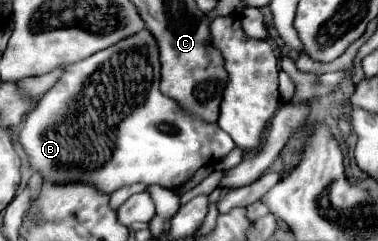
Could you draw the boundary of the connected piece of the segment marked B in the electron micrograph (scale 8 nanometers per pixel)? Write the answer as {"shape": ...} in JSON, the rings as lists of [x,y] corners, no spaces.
{"shape":[[[148,30],[96,52],[86,60],[68,64],[62,78],[26,114],[18,134],[18,142],[28,156],[30,168],[40,172],[42,178],[52,184],[84,182],[94,184],[100,192],[112,194],[134,182],[144,182],[148,186],[158,184],[164,188],[178,186],[200,166],[218,162],[234,148],[234,140],[218,124],[206,124],[186,114],[172,98],[160,92],[158,82],[158,44]]]}

